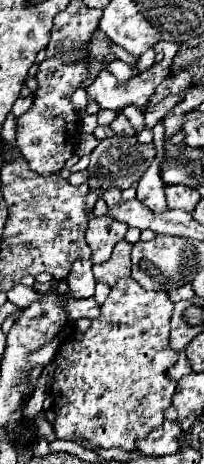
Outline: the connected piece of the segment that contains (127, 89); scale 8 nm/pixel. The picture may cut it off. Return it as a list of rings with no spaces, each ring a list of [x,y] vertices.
[[[160,41],[152,47],[156,53],[165,53],[165,58],[163,58],[159,64],[153,64],[149,70],[145,70],[145,72],[133,76],[127,84],[119,84],[115,76],[111,76],[107,70],[101,70],[101,72],[97,74],[97,78],[85,86],[87,98],[89,98],[89,100],[95,100],[95,102],[99,104],[99,108],[107,108],[107,110],[119,110],[119,108],[123,108],[123,106],[135,106],[135,108],[145,106],[147,100],[149,100],[149,96],[151,96],[151,94],[155,92],[155,88],[161,84],[161,80],[169,74],[173,57],[180,48],[177,43],[167,41]]]

